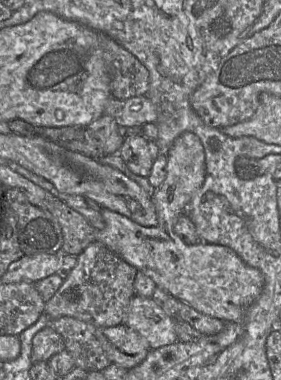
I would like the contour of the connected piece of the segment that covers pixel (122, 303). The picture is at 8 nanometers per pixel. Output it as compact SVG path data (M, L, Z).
M94 241L77 256L75 267L53 297L46 301L44 313L51 319L68 316L98 328L121 325L131 299L135 296L134 280L137 271L104 244Z

